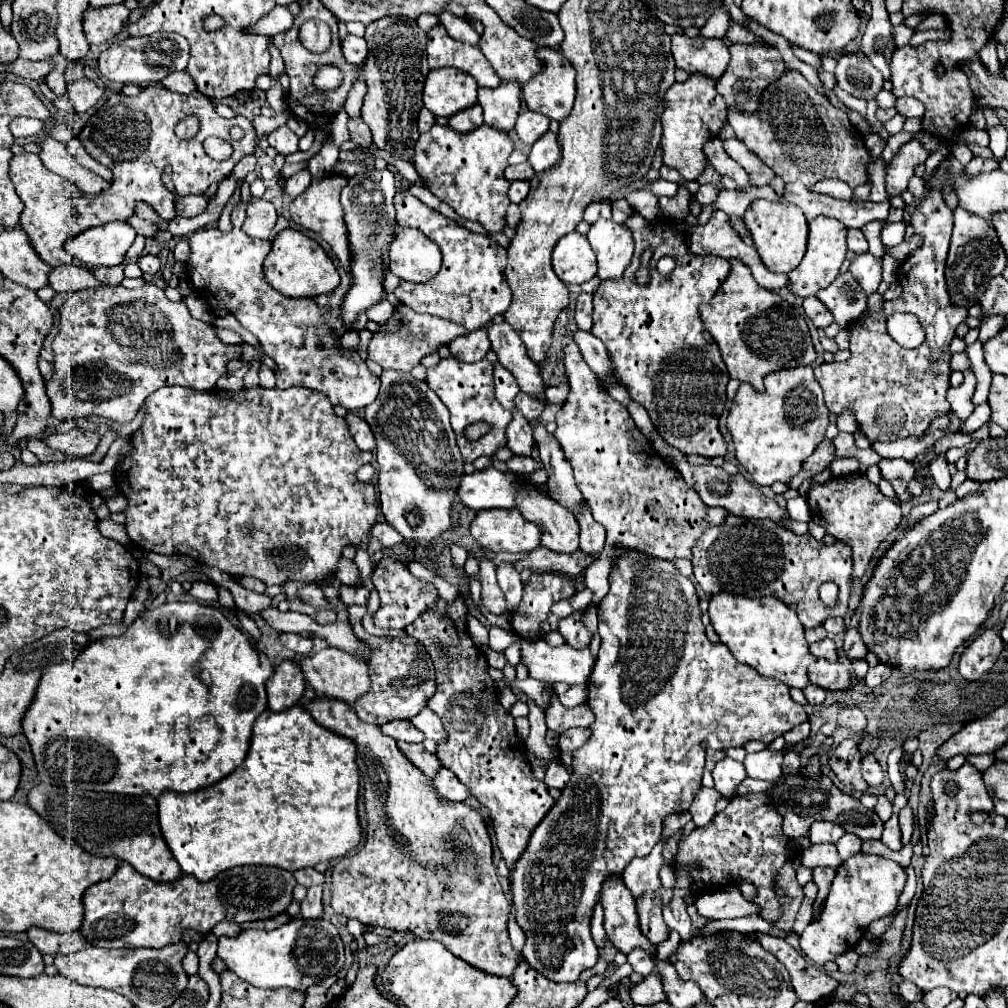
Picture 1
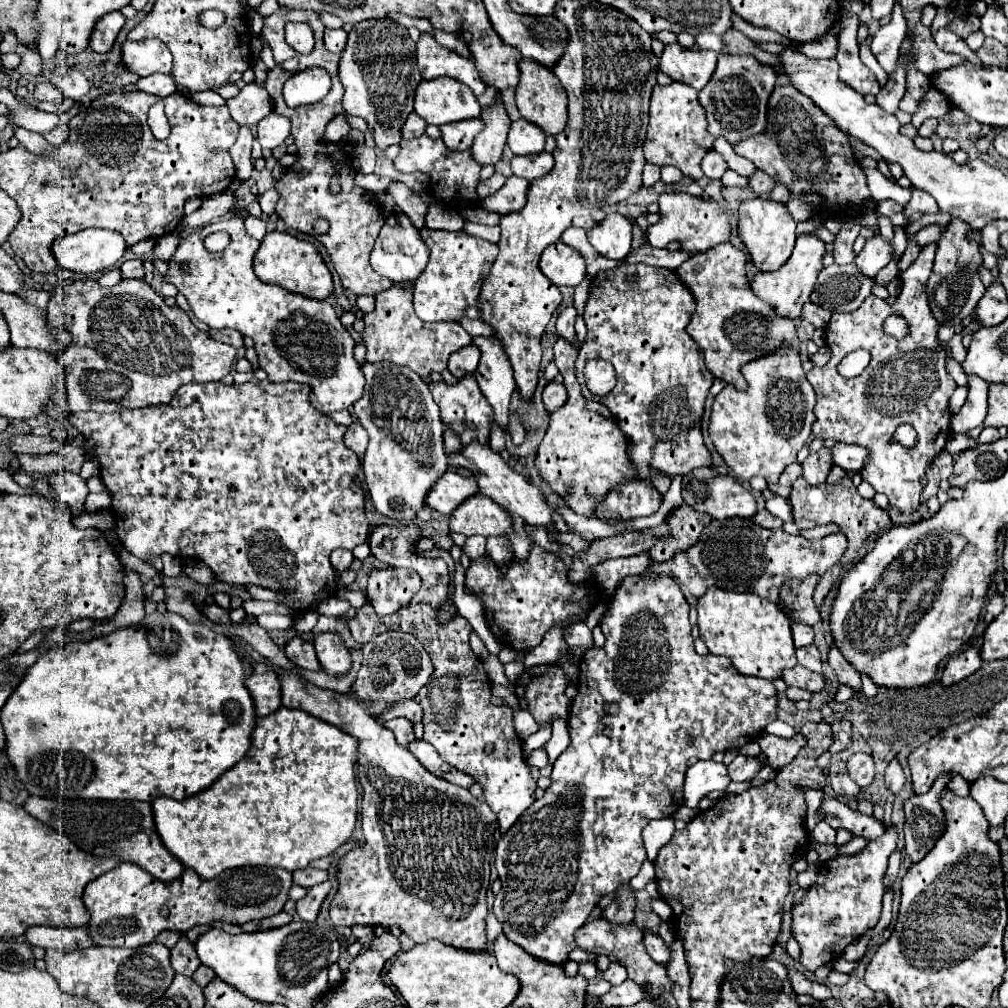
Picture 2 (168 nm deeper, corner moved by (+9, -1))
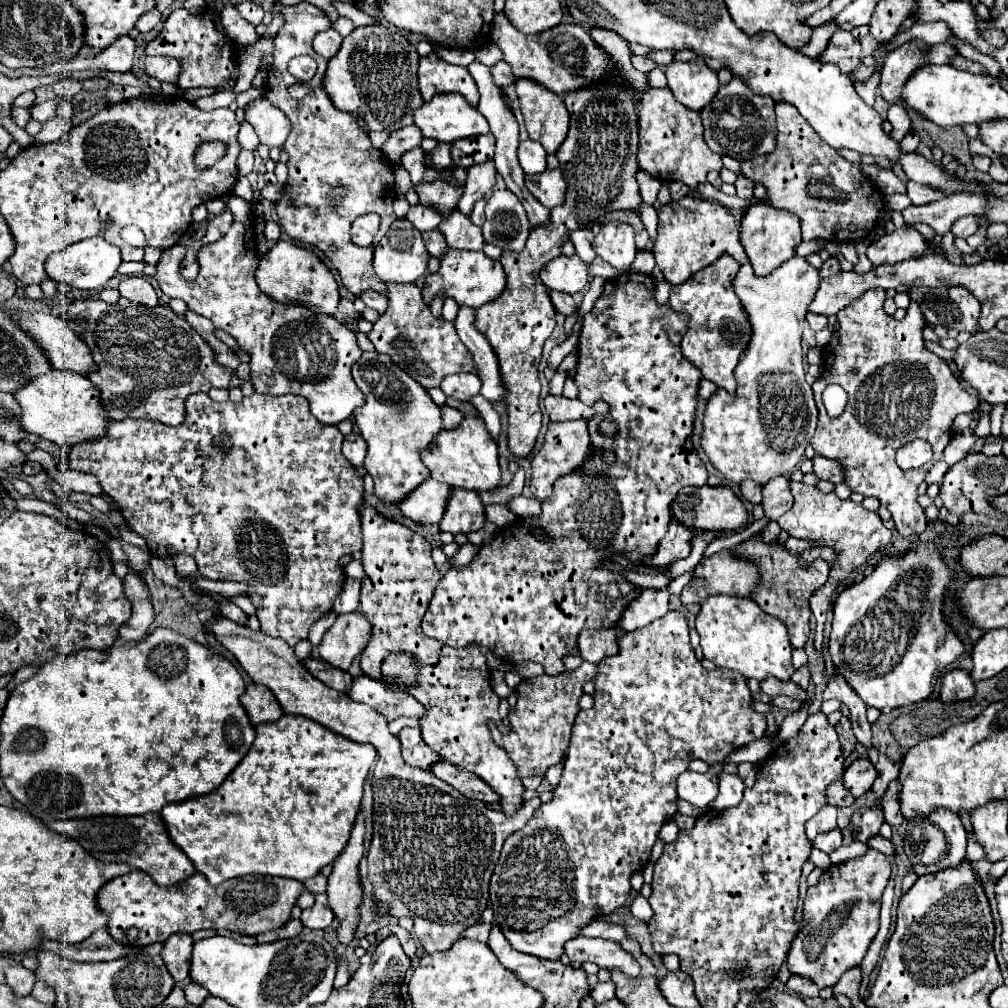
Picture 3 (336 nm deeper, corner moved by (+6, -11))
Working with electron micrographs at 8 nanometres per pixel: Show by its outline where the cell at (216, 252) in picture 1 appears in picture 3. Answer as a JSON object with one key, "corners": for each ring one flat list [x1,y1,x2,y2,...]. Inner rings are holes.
{"corners":[[231,193,227,201,227,209,233,211,235,223,223,239,215,243,207,243,199,249,197,261,201,269,195,281,189,283,179,275,179,263,187,253,185,245,177,243,169,247,169,251,163,251,157,263,157,275,155,275,161,291,167,297,181,297,191,311,211,319,215,329,223,329,237,339,241,349,245,349,251,355,249,367,251,367,251,381,255,385,255,391,269,393,269,395,285,395,285,393,303,395,309,401,311,413,325,425,337,425,349,419,351,413,365,403,365,397,361,395,359,387,353,383,353,377,351,377,351,367,361,357,361,349,357,345,355,333,331,315,315,313,297,303,277,303,275,299,269,299,255,283,255,269,259,263,259,255,255,251,251,203]]}

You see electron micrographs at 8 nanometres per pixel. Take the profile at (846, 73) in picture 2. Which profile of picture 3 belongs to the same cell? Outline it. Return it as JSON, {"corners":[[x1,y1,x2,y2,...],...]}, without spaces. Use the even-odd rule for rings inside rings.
{"corners":[[837,31,825,53,819,57,819,61,831,61,835,63,843,75,851,75,859,65,861,65,861,43,857,39,851,37,851,33,847,31]]}

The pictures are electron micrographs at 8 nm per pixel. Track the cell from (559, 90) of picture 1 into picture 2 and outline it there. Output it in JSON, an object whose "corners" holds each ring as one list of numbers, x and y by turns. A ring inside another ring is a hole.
{"corners":[[522,59,518,63,518,69,520,69,520,83,516,85,516,105,520,115,526,121,538,125,546,135,558,135,560,131,564,131,568,99,560,81,554,77,550,69,546,69,544,65,538,65,536,61]]}

